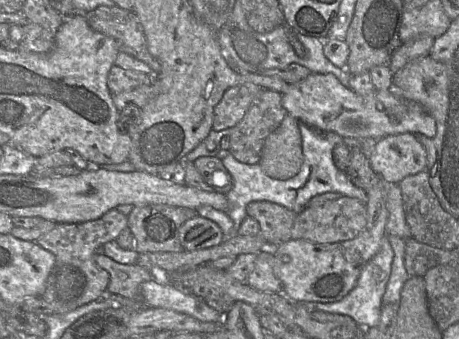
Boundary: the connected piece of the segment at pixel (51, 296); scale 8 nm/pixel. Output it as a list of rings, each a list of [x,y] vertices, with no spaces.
[[[115,208],[92,221],[55,224],[52,230],[36,240],[40,247],[55,256],[55,265],[39,295],[51,306],[52,315],[68,313],[101,297],[109,285],[110,275],[96,264],[95,256],[101,253],[105,243],[115,241],[127,228],[128,217]]]

